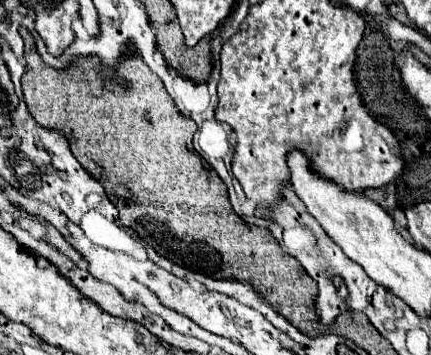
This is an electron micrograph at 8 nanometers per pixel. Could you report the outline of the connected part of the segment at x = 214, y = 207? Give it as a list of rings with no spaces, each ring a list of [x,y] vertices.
[[[22,28],[20,34],[26,44],[26,74],[22,76],[22,92],[32,118],[42,128],[58,130],[66,136],[70,150],[82,164],[82,168],[106,188],[106,194],[118,208],[120,222],[126,228],[132,228],[140,240],[150,244],[160,256],[178,266],[190,268],[194,272],[204,272],[212,278],[232,278],[256,286],[266,302],[302,334],[310,338],[328,334],[326,326],[320,324],[314,312],[318,296],[316,282],[306,274],[306,270],[294,256],[286,254],[280,248],[270,230],[244,222],[232,210],[226,184],[192,146],[196,122],[178,112],[162,80],[154,76],[154,72],[150,72],[150,68],[140,58],[128,58],[120,66],[118,74],[126,80],[126,84],[110,82],[100,72],[98,60],[92,58],[88,60],[88,68],[82,68],[80,64],[86,60],[78,58],[66,74],[60,74],[58,70],[46,66],[36,54],[32,34],[26,28]]]

